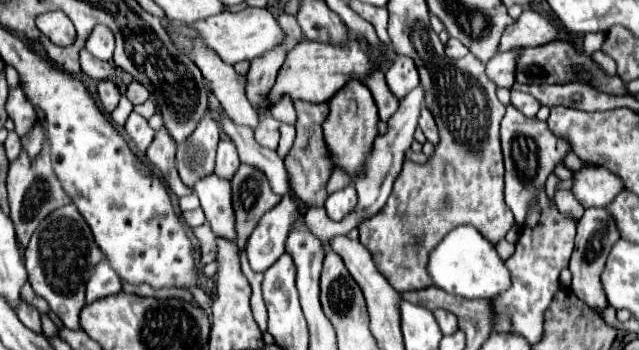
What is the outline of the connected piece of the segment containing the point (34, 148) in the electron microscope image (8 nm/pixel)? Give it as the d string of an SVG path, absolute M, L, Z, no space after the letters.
M36 126L36 128L32 130L32 134L28 134L28 136L22 138L22 148L34 158L34 156L40 152L42 142L44 142L44 132L42 132L40 126Z

